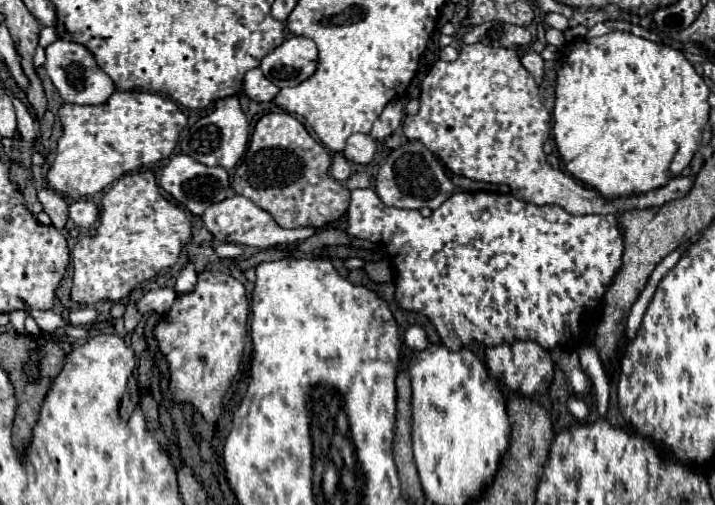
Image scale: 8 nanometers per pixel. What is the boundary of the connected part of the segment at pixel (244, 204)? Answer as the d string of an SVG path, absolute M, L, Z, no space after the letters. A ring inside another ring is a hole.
M234 195L234 197L226 197L220 203L212 203L204 213L202 213L202 221L206 225L206 229L224 243L238 243L238 245L248 245L248 247L258 247L258 249L268 249L268 247L276 247L276 245L290 245L296 241L304 241L308 237L312 237L316 233L316 229L312 227L300 227L300 229L280 229L276 225L276 221L272 219L270 213L266 213L264 209L256 207L252 201L248 201L242 195Z

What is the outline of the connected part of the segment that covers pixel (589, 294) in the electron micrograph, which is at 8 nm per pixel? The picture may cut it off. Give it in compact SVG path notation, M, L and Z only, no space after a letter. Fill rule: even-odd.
M354 189L352 191L352 201L348 207L348 229L346 233L356 239L366 239L372 243L382 243L386 251L392 257L392 263L396 267L396 303L402 309L408 311L418 311L426 315L432 325L436 327L442 343L450 349L462 349L464 345L478 341L484 345L498 345L504 341L514 341L514 339L532 339L540 343L544 349L554 349L558 345L578 345L584 319L588 315L594 315L594 309L602 303L604 293L612 285L612 279L620 271L622 265L622 255L624 255L624 233L620 229L618 217L616 215L570 215L558 205L534 205L528 201L522 201L510 193L486 193L486 191L464 191L464 193L454 193L440 209L436 209L430 217L422 217L418 211L406 211L406 209L388 209L374 193L374 189ZM486 209L480 219L474 219L474 213Z

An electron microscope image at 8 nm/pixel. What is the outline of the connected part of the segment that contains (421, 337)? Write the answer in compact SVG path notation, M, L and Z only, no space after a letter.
M412 325L412 327L408 327L408 329L404 331L402 341L404 341L410 349L414 349L414 351L424 349L424 347L426 347L426 343L428 343L428 341L426 341L424 331L422 331L420 327L416 327L416 325Z

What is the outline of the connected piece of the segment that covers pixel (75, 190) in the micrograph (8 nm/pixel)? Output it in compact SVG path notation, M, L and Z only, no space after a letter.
M116 91L104 105L96 105L96 107L66 103L60 109L60 119L62 119L64 135L58 141L56 157L46 173L46 179L54 191L68 195L72 199L94 195L102 191L106 185L110 185L114 179L118 179L120 175L140 165L156 163L160 159L170 157L170 153L178 143L180 131L186 127L186 117L172 99L162 97L158 93L144 93L144 91Z

